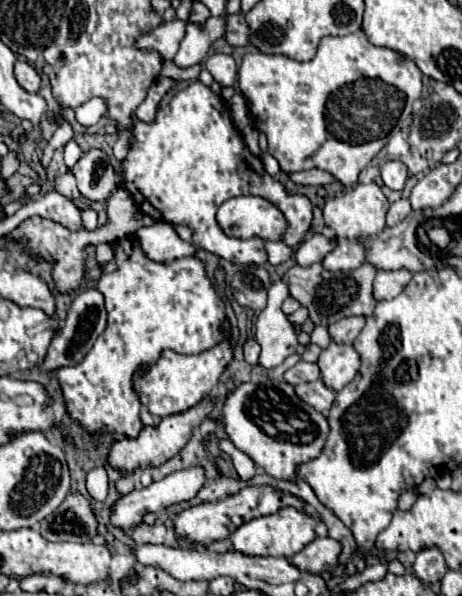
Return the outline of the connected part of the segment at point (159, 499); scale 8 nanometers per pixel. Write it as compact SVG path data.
M195 466L195 468L187 468L187 470L179 470L179 472L173 472L169 476L165 476L163 480L159 482L153 482L151 486L139 490L139 492L129 492L125 496L121 496L113 506L111 506L111 516L109 516L109 522L111 526L123 530L123 532L129 532L131 528L139 526L143 522L143 516L147 512L159 512L171 504L177 504L177 502L183 502L183 500L191 500L197 492L199 492L199 486L203 486L203 468Z

